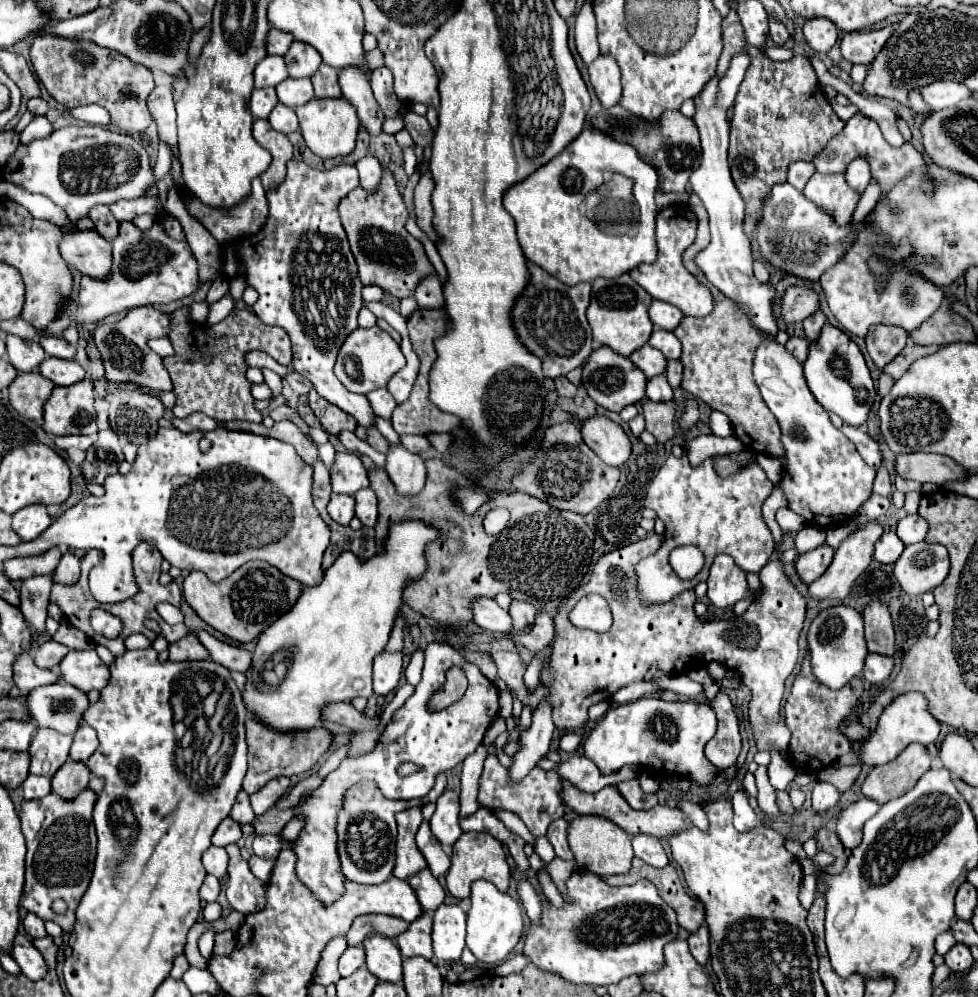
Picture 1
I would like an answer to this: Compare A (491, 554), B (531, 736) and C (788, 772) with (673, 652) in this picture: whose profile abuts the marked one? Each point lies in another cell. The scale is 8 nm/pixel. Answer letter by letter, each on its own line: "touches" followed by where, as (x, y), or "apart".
A: touches (567, 598)
B: touches (551, 713)
C: touches (774, 748)

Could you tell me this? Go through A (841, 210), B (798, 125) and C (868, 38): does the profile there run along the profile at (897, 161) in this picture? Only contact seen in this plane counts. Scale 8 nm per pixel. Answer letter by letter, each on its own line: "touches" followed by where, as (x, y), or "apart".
A: touches (829, 173)
B: touches (829, 140)
C: apart

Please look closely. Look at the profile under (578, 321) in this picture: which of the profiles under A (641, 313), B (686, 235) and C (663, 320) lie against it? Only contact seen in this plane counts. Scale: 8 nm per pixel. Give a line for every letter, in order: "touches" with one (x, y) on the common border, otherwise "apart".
A: touches (586, 315)
B: apart
C: apart

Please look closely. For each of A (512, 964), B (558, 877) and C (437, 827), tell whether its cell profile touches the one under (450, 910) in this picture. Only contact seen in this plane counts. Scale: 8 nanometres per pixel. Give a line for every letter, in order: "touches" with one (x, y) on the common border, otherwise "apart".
A: apart
B: apart
C: apart

